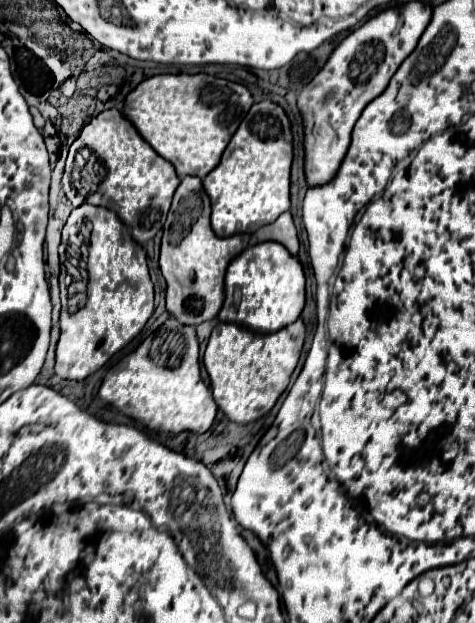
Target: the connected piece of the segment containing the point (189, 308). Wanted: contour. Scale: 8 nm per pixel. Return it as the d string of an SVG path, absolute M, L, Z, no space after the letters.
M186 176L182 178L168 220L164 224L162 248L160 248L160 272L166 278L166 310L178 318L182 324L198 326L206 320L218 316L224 302L224 276L230 260L252 244L274 240L284 244L292 254L298 254L298 236L292 222L292 214L282 214L276 222L262 226L254 234L234 234L230 238L220 238L210 226L210 196L202 188L202 178Z

